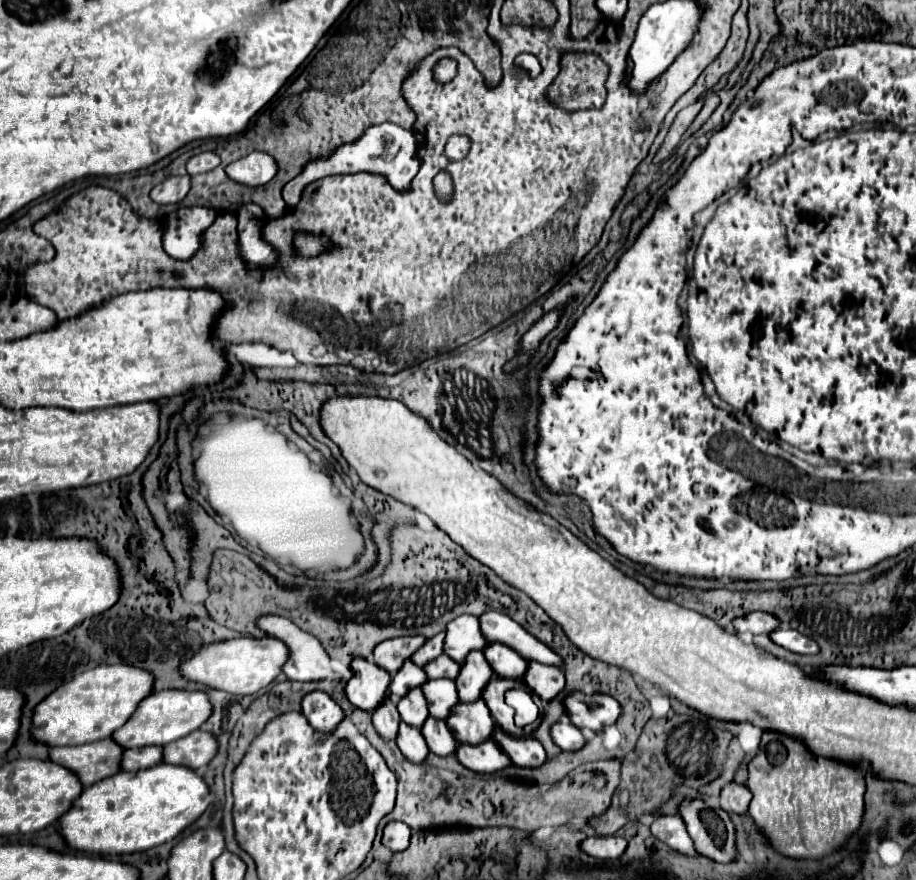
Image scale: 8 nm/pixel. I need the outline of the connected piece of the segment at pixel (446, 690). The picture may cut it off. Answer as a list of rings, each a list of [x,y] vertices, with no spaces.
[[[442,678],[442,680],[428,680],[422,686],[422,692],[428,700],[428,710],[434,720],[446,720],[450,716],[450,710],[454,704],[460,702],[456,684]]]

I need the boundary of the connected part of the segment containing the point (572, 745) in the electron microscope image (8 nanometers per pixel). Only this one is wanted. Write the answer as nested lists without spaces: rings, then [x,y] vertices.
[[[558,722],[552,726],[552,740],[562,748],[562,750],[582,750],[586,746],[584,734],[568,722]]]

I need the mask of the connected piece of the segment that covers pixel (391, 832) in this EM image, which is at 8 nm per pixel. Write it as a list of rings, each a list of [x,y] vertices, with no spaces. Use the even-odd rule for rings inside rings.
[[[388,822],[384,828],[382,844],[386,848],[390,848],[392,852],[406,850],[406,846],[410,844],[410,834],[412,834],[412,830],[404,822]]]

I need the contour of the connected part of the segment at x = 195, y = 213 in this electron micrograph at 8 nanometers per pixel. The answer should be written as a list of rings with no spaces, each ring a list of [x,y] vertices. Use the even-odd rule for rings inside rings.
[[[190,206],[190,208],[178,208],[178,220],[176,222],[164,222],[164,250],[174,260],[190,260],[202,244],[202,234],[208,230],[208,226],[214,222],[216,210],[204,208],[204,206]]]

